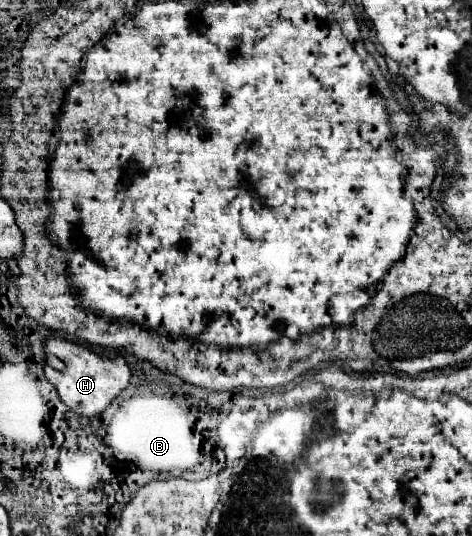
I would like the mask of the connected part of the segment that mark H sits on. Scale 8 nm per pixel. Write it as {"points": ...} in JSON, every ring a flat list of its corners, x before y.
{"points":[[51,337,45,341,45,349,49,355,55,355,57,359,61,359,65,363,65,371,57,371,53,367,45,367,45,377,55,385,61,401,77,415,83,417,95,417,99,413,105,411,105,407,129,385,129,367,123,361,123,357,115,357,115,359,103,359,99,355,95,355,93,351,75,345,71,341,59,339,59,337]]}

